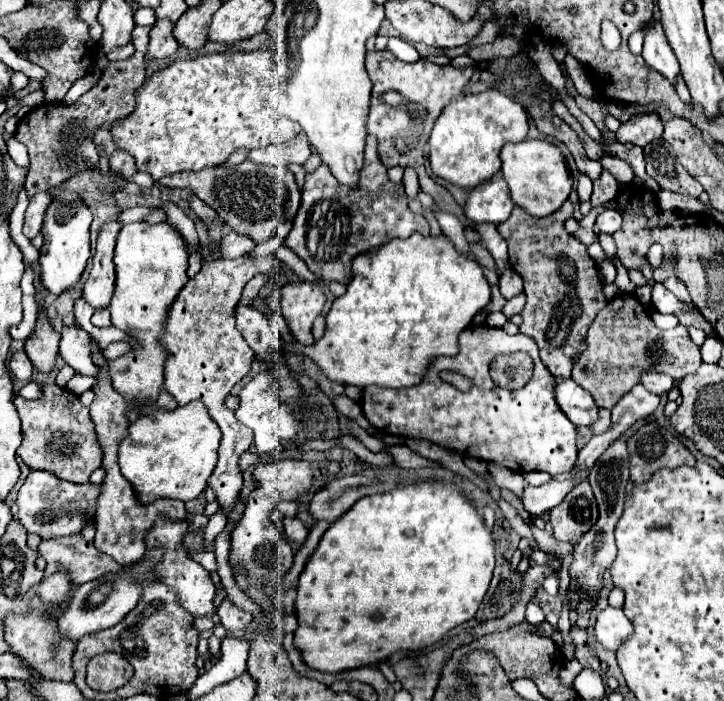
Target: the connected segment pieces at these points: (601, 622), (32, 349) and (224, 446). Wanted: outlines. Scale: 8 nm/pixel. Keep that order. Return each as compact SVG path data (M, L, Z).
M606 606L596 616L594 634L596 634L596 640L604 648L616 650L632 634L632 624L630 624L630 620L624 616L624 612L620 608Z
M36 290L34 298L38 306L38 320L36 320L36 328L32 336L28 336L24 342L24 352L38 372L48 374L54 368L54 362L58 358L60 334L54 330L52 322L48 320L44 312L44 294Z
M244 254L232 260L222 258L216 262L204 262L202 270L192 280L188 280L188 284L178 294L164 326L162 344L168 350L164 370L166 392L174 396L178 406L186 406L192 400L200 400L206 406L210 418L222 430L218 464L208 484L216 490L216 500L222 504L226 516L236 504L236 498L242 488L242 472L238 468L238 460L252 444L252 430L246 428L240 420L236 420L234 412L224 404L224 398L232 392L234 384L248 374L250 362L254 360L252 348L248 348L248 344L234 326L234 308L240 300L244 284L254 274L270 274L276 268L276 256L252 258Z

